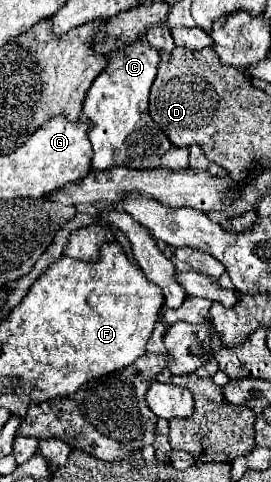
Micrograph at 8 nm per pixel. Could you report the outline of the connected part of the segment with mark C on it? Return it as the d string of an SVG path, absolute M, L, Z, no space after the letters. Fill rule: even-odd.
M136 40L122 50L108 54L110 64L92 82L84 98L82 114L92 122L90 142L94 148L94 170L106 170L112 166L124 168L160 168L160 158L166 150L174 148L170 138L152 120L148 110L150 86L156 78L156 66L160 62L158 52L150 50L146 40Z

